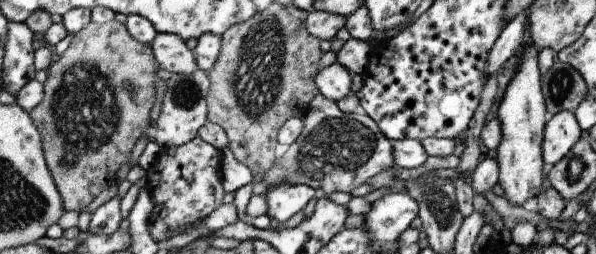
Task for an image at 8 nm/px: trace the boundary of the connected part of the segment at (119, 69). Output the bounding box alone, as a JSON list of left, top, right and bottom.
[28,21,159,213]

